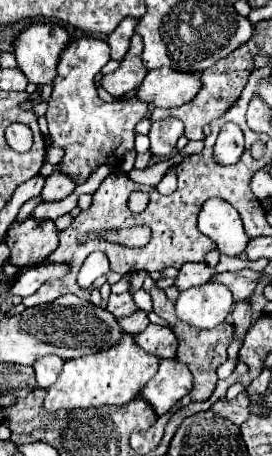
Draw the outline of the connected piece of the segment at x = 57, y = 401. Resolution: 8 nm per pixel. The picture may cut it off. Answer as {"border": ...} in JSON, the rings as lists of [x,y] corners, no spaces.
{"border":[[[122,331],[122,341],[118,341],[118,345],[104,349],[102,353],[94,353],[90,357],[64,361],[58,381],[46,391],[44,409],[58,411],[88,409],[98,405],[126,405],[126,401],[138,397],[142,385],[146,385],[146,381],[156,373],[158,361],[162,361],[162,357],[146,353],[136,345],[132,333]]]}

